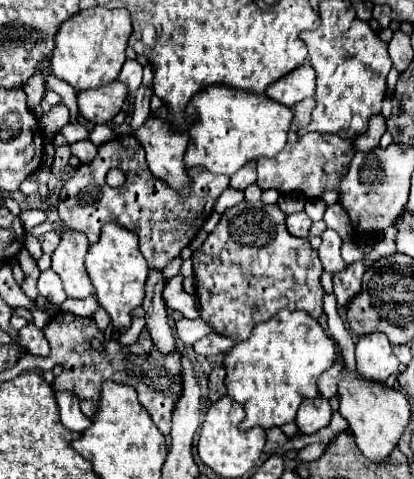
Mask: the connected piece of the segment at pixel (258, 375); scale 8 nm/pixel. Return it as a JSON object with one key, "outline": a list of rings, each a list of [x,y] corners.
{"outline":[[[281,309],[269,321],[255,325],[251,337],[237,343],[233,353],[225,357],[227,393],[245,407],[245,419],[239,429],[269,429],[295,421],[299,405],[319,395],[317,379],[325,369],[333,367],[335,359],[337,349],[333,337],[309,313]]]}

